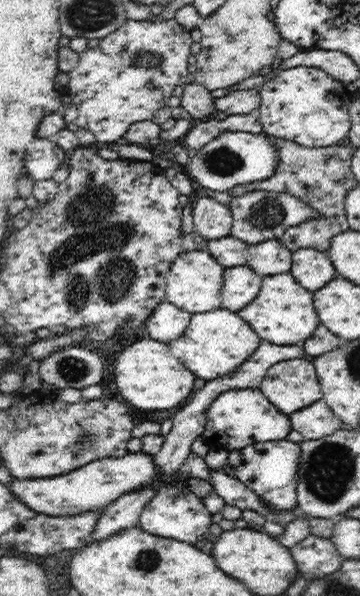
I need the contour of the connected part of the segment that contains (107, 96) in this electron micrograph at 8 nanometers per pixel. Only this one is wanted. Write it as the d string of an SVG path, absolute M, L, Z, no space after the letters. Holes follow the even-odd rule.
M175 17L167 21L128 19L96 47L79 53L79 63L68 73L69 85L62 91L63 105L58 108L59 113L63 113L67 121L91 131L99 146L122 142L132 123L152 120L155 111L168 105L173 89L185 84L193 43L191 31L181 26ZM147 51L162 55L162 66L145 68L133 65L132 58Z

